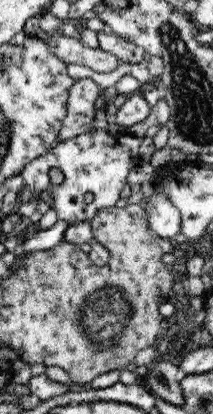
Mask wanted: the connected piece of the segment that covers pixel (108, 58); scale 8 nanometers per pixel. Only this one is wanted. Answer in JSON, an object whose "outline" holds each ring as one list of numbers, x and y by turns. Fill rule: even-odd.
{"outline":[[52,32,52,36,46,43,65,65,73,63,105,74,117,71,121,65,120,59,117,59,111,52,100,47,86,46,79,40,61,36,57,32]]}

